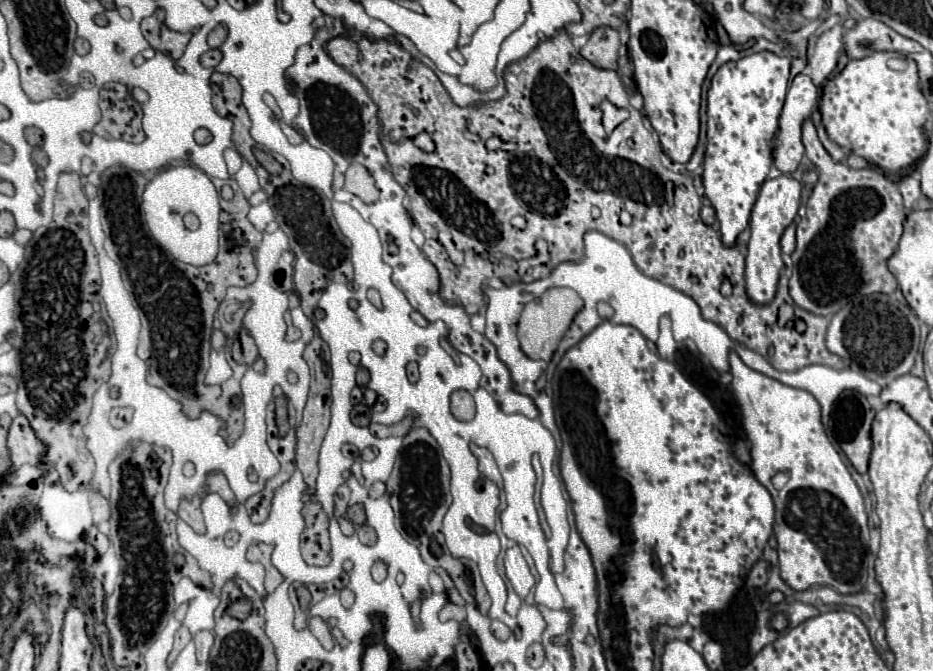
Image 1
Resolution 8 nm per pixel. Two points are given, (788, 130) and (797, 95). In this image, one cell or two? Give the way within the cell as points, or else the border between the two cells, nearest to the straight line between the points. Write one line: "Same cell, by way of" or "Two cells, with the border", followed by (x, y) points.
Same cell, by way of (790, 109)

